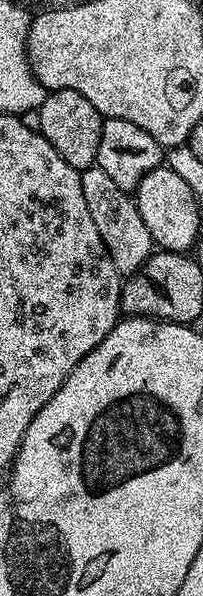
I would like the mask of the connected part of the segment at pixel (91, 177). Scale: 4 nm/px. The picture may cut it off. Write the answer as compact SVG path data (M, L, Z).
M95 166L83 169L80 172L80 181L86 207L90 209L90 218L94 218L94 226L98 226L98 234L106 246L108 257L120 271L121 277L127 278L139 273L152 255L154 245L150 230L146 230L146 222L142 222L142 214L138 214L135 199L129 192L122 190L122 186L116 185L110 174L106 174L106 170Z

